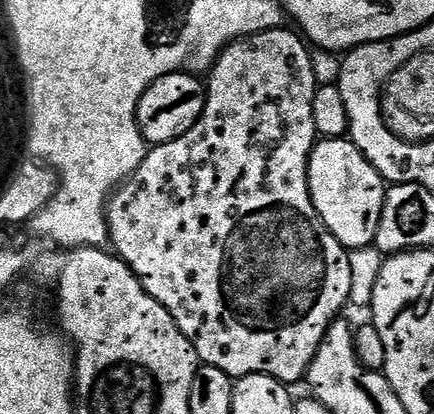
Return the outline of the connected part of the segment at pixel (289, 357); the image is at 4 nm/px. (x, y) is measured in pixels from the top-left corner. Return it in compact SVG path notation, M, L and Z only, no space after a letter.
M285 27L273 28L229 44L214 61L214 67L209 69L206 105L192 130L167 144L153 145L147 151L142 165L111 196L108 219L109 243L113 251L137 274L144 290L148 290L148 294L152 294L160 306L169 310L176 326L180 326L188 342L192 342L203 365L224 370L224 374L232 378L271 376L287 386L294 386L297 380L301 381L305 377L312 358L316 358L316 350L320 350L320 342L324 342L326 331L351 303L352 268L349 266L350 252L330 233L328 226L324 226L312 202L308 166L312 150L319 139L316 122L313 121L313 98L319 83L314 76L311 49L307 41L297 31L286 31Z

